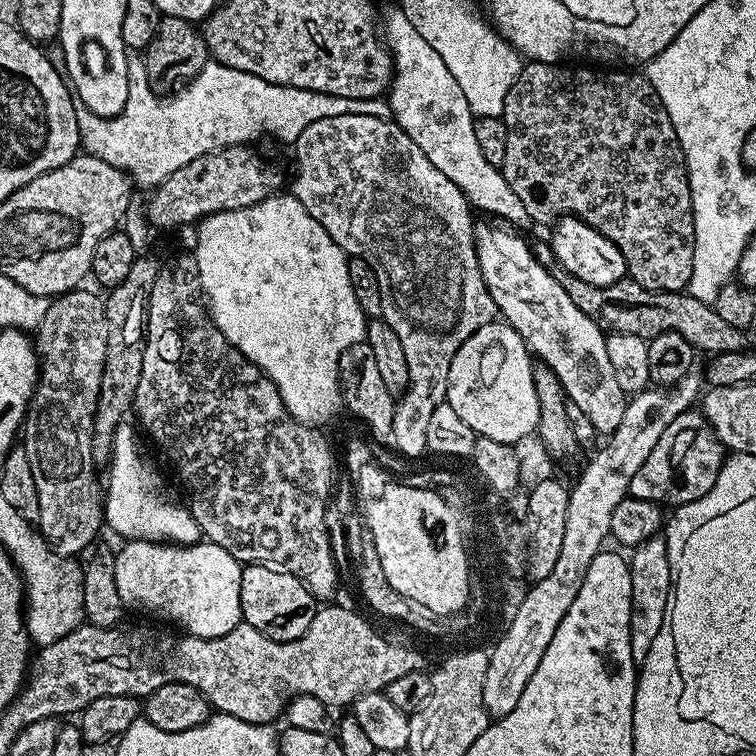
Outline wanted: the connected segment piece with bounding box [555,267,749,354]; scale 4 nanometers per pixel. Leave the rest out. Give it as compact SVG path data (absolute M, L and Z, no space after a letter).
M565 268L555 269L558 282L566 294L570 294L574 306L582 310L594 322L609 333L621 332L634 334L643 340L651 340L653 336L663 332L677 332L692 344L693 349L700 348L707 354L717 352L743 352L749 347L746 332L735 329L715 312L713 305L698 302L698 298L682 292L655 292L638 286L630 278L614 282L610 286L594 286L590 282L582 282L582 278L574 278Z

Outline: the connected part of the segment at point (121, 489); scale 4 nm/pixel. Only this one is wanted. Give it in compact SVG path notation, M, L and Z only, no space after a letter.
M121 424L112 439L112 459L106 468L108 484L106 480L102 516L108 519L109 526L118 535L124 536L125 541L159 538L173 544L197 543L202 533L191 507L168 489L155 458L148 453L149 445L142 439L141 433L135 427L132 429L130 424Z

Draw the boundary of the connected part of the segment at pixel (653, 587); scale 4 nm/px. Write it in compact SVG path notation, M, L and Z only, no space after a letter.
M657 534L633 547L627 557L630 570L630 590L632 605L630 606L630 650L637 662L642 662L650 650L654 638L658 638L658 630L662 630L662 622L666 622L668 599L672 597L672 575L670 574L670 558L668 557L668 541Z

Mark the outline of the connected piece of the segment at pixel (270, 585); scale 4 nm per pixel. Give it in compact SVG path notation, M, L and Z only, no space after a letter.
M249 564L242 574L240 591L240 615L243 623L262 630L275 640L297 640L310 630L318 601L312 591L298 579L275 566L266 564Z

